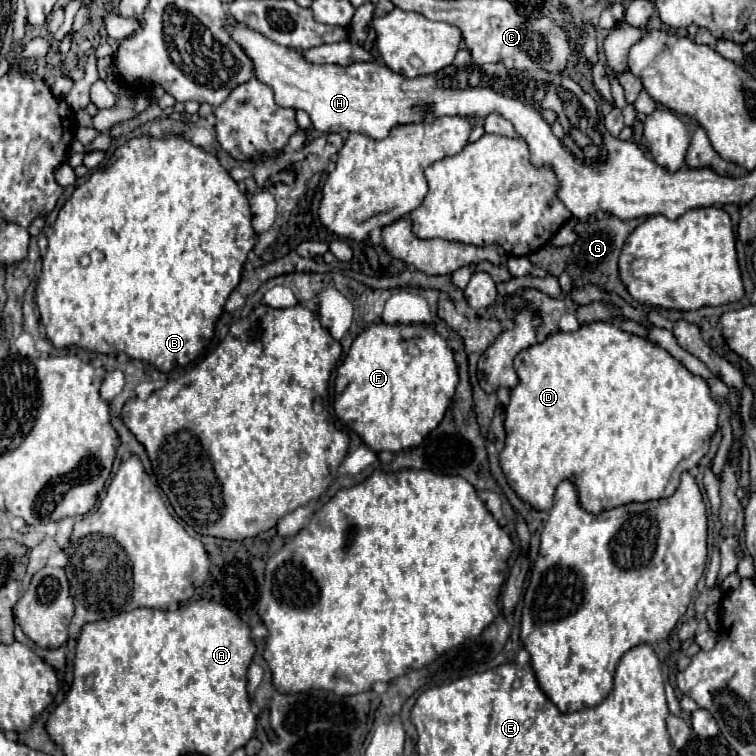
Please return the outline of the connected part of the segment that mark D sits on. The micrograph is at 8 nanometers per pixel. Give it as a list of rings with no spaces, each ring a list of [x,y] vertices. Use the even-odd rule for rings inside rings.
[[[599,321],[599,323],[589,323],[579,327],[579,331],[575,333],[553,333],[549,335],[543,343],[537,343],[529,349],[523,349],[517,357],[515,357],[515,371],[519,377],[519,385],[511,389],[511,401],[505,409],[505,447],[499,455],[499,465],[507,477],[509,487],[525,501],[529,503],[533,509],[537,511],[549,511],[553,507],[553,495],[555,495],[555,487],[561,481],[571,481],[575,483],[575,489],[579,493],[579,505],[593,513],[599,515],[601,511],[607,511],[611,507],[621,507],[627,503],[645,503],[645,501],[653,501],[653,499],[665,499],[671,497],[677,487],[679,487],[679,477],[683,471],[689,471],[693,467],[699,465],[699,461],[707,455],[709,451],[709,443],[711,437],[717,431],[717,415],[719,415],[719,405],[713,401],[709,385],[693,375],[691,371],[687,371],[679,361],[675,361],[665,349],[661,349],[659,345],[637,337],[633,333],[627,333],[623,329],[619,329],[617,325],[609,323],[609,321]]]

